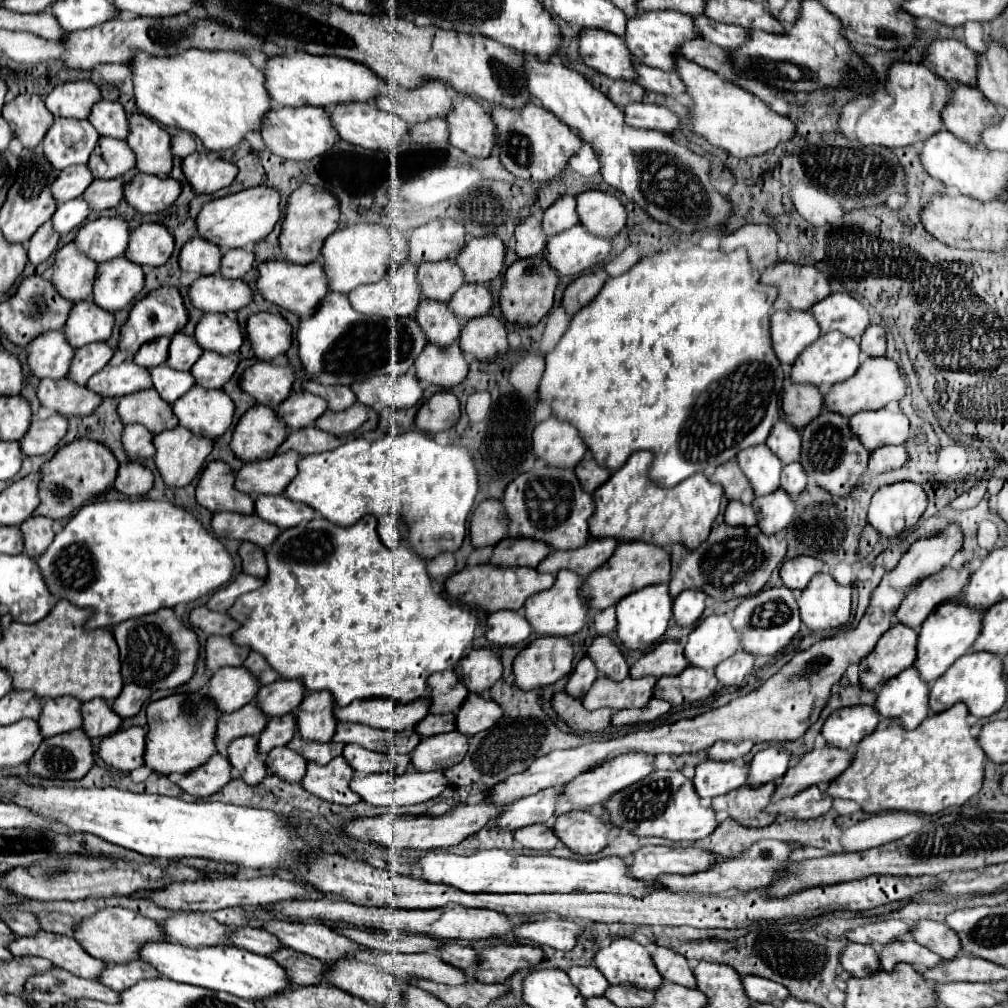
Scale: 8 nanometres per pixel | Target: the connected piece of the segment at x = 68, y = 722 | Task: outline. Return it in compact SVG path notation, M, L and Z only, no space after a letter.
M55 697L47 699L43 711L37 719L43 737L53 737L71 729L81 727L81 703L75 697Z

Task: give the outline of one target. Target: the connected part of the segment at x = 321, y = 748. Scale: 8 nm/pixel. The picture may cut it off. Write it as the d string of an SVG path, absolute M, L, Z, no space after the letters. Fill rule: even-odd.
M293 737L291 743L287 743L287 747L297 751L307 761L315 761L319 765L325 765L333 757L341 755L345 745L343 743L333 743L333 741L329 741L329 743L311 743L311 741L303 741L301 737Z

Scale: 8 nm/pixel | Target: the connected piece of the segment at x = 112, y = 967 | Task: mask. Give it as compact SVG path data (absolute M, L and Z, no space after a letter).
M141 959L125 963L125 965L117 965L117 963L107 963L105 971L101 973L99 981L105 983L107 987L111 987L113 991L121 993L127 987L133 987L139 979L157 979L159 973L155 971L155 967L151 967L149 963L143 963Z

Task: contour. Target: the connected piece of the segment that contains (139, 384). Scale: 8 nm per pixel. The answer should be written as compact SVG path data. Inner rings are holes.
M127 361L117 367L105 367L87 381L87 389L101 397L123 397L149 387L151 387L149 371Z

